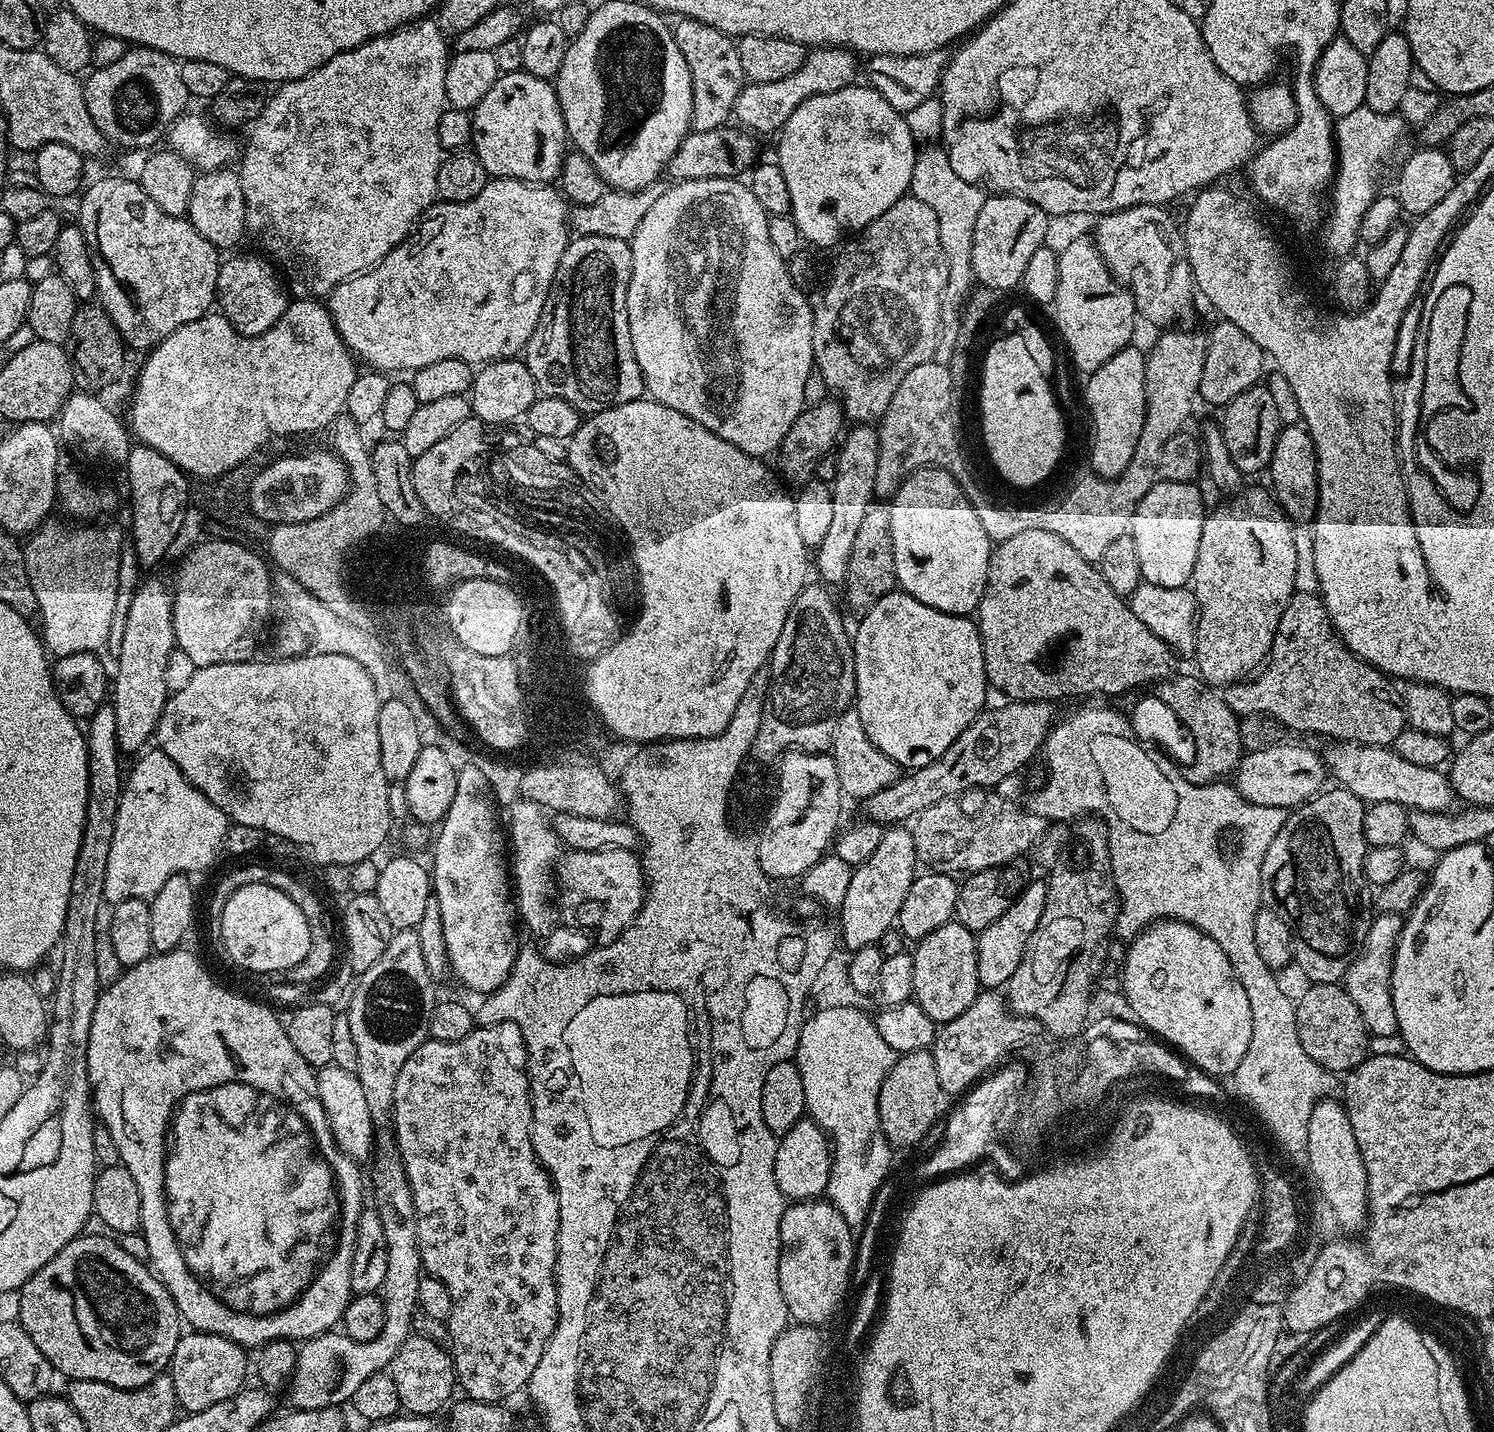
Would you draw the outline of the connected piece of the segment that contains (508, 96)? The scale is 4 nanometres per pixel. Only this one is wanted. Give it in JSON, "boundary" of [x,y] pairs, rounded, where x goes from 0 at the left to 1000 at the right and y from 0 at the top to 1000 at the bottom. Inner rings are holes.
{"boundary":[[[350,49],[335,52],[325,63],[325,68],[315,76],[316,99],[319,110],[327,119],[327,124],[335,126],[349,126],[353,128],[369,128],[374,124],[379,108],[379,93],[378,80],[372,62],[367,57]]]}

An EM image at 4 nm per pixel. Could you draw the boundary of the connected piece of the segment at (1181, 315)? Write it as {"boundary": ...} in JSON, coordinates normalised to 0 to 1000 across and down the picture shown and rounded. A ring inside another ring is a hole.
{"boundary":[[[762,142],[748,148],[740,148],[734,153],[736,154],[734,156],[732,164],[734,174],[739,184],[744,189],[744,193],[749,196],[758,206],[761,219],[771,226],[779,226],[776,228],[787,228],[789,223],[794,223],[798,218],[798,204],[799,207],[798,187],[793,174],[793,163],[788,154],[782,147],[781,145],[776,142]]]}

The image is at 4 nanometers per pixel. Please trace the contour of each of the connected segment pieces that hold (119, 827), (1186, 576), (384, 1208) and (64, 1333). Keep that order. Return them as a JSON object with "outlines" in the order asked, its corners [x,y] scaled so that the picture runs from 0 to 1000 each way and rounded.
{"outlines":[[[[97,524],[93,529],[94,531],[86,539],[85,537],[84,544],[80,552],[79,571],[76,571],[76,588],[74,588],[74,599],[71,601],[70,627],[72,630],[84,627],[101,627],[106,622],[108,622],[108,619],[111,619],[111,616],[114,616],[114,613],[129,610],[129,609],[141,605],[144,602],[145,597],[148,597],[153,582],[153,569],[146,566],[146,563],[143,563],[143,560],[141,560],[138,554],[133,553],[124,543],[122,538],[119,538],[119,535],[116,535],[116,532],[111,529],[110,525],[101,524]]],[[[776,335],[769,342],[767,348],[762,351],[756,374],[765,407],[791,411],[797,406],[799,390],[802,390],[802,376],[805,376],[807,360],[806,349],[801,340],[800,337]]],[[[252,790],[250,793],[252,814],[248,818],[248,832],[252,834],[250,843],[256,851],[256,862],[258,865],[258,913],[256,932],[248,937],[240,937],[223,929],[208,933],[200,939],[198,945],[198,957],[195,959],[196,984],[213,985],[230,982],[235,978],[237,971],[248,962],[248,959],[258,957],[262,953],[264,946],[269,943],[269,937],[276,932],[276,921],[280,919],[280,898],[282,890],[281,872],[278,864],[278,846],[270,813],[263,801],[262,790]]],[[[54,862],[41,870],[28,887],[23,888],[12,900],[13,925],[43,962],[71,965],[77,969],[94,969],[114,953],[116,940],[119,940],[122,932],[120,916],[112,899],[108,898],[97,881],[87,878],[80,868],[72,862],[59,862]]]]}

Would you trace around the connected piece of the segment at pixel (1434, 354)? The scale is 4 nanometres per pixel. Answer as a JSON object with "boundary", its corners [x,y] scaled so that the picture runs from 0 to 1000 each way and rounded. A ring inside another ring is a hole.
{"boundary":[[[978,198],[965,201],[961,206],[961,210],[959,211],[959,216],[956,218],[956,230],[952,235],[954,244],[954,253],[953,253],[950,287],[956,292],[961,291],[964,289],[961,288],[967,288],[969,285],[975,285],[980,279],[981,271],[976,261],[976,253],[979,247],[979,236],[981,236],[981,225],[985,210],[985,203]]]}

